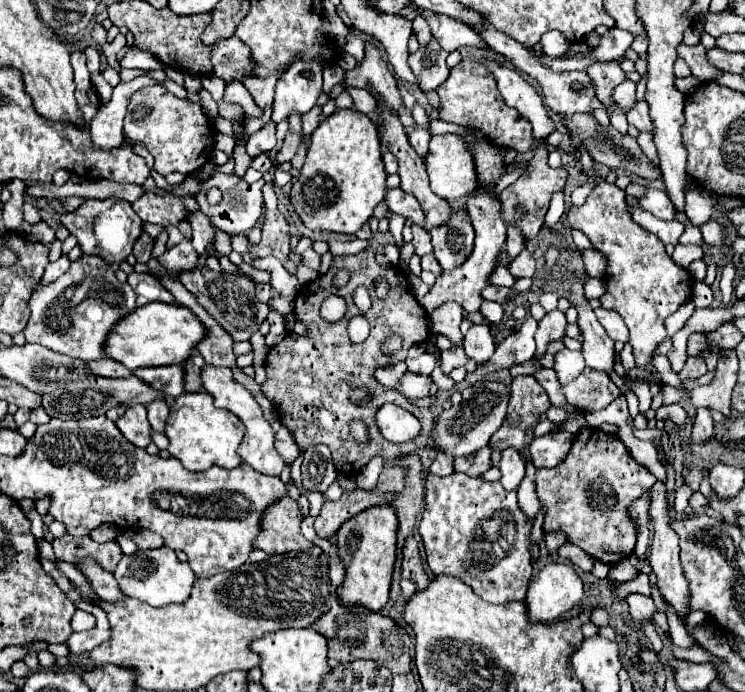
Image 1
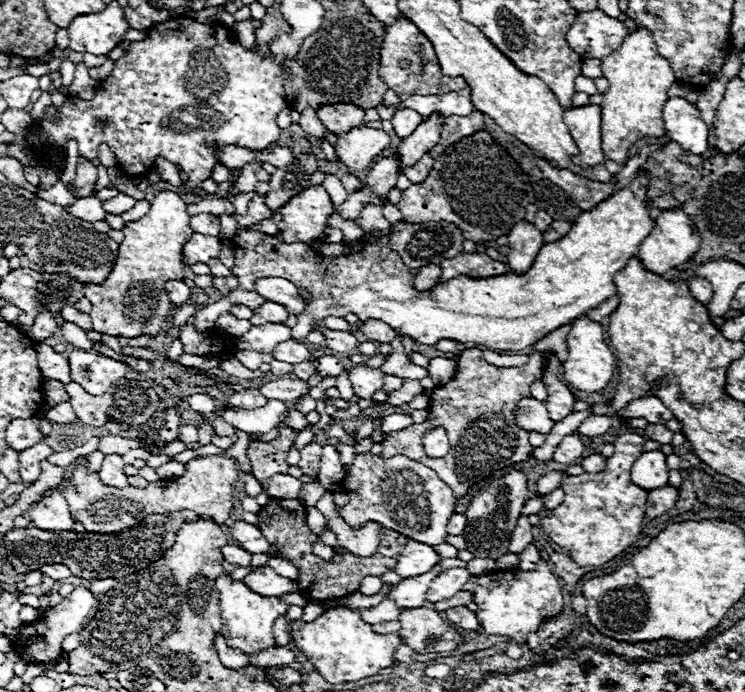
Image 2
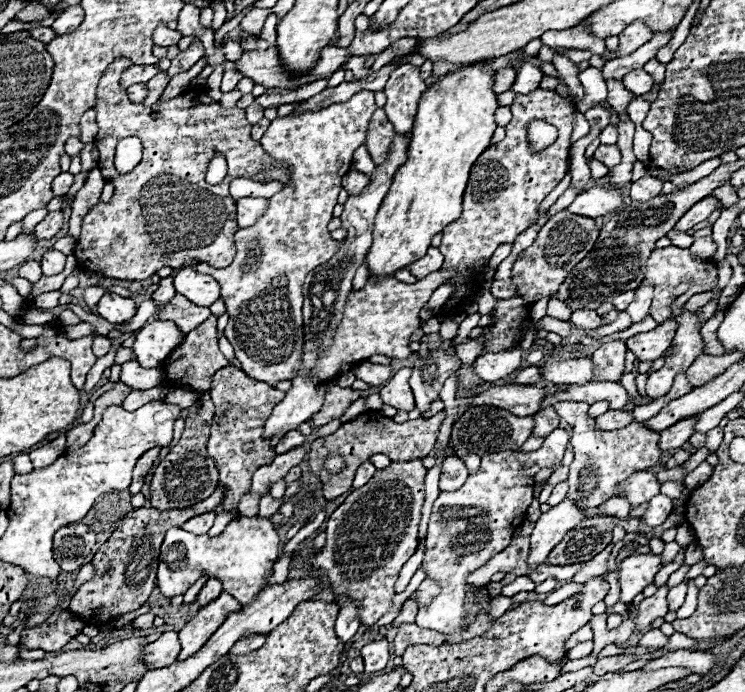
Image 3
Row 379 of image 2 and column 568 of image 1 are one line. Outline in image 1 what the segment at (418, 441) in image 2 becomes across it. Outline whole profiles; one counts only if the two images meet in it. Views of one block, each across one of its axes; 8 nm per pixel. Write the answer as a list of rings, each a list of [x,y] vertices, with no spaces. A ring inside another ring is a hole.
[[[584,428],[584,432],[576,434],[562,464],[536,470],[536,492],[546,512],[544,530],[562,530],[568,542],[580,546],[592,558],[616,564],[628,558],[636,548],[638,530],[628,506],[654,482],[654,474],[630,456],[618,436],[604,434],[598,428]]]

